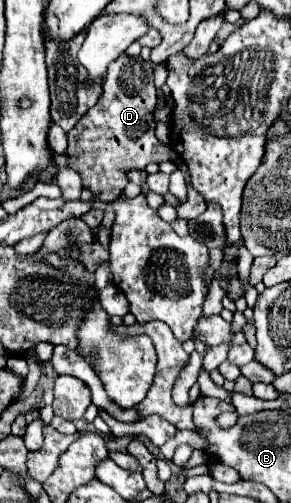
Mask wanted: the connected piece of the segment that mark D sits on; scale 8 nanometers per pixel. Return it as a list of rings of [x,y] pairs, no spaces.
[[[121,55],[107,69],[97,105],[69,133],[69,167],[83,177],[83,187],[101,201],[111,201],[123,191],[127,169],[145,169],[149,163],[173,159],[173,149],[155,137],[155,103],[153,65],[141,57]]]

